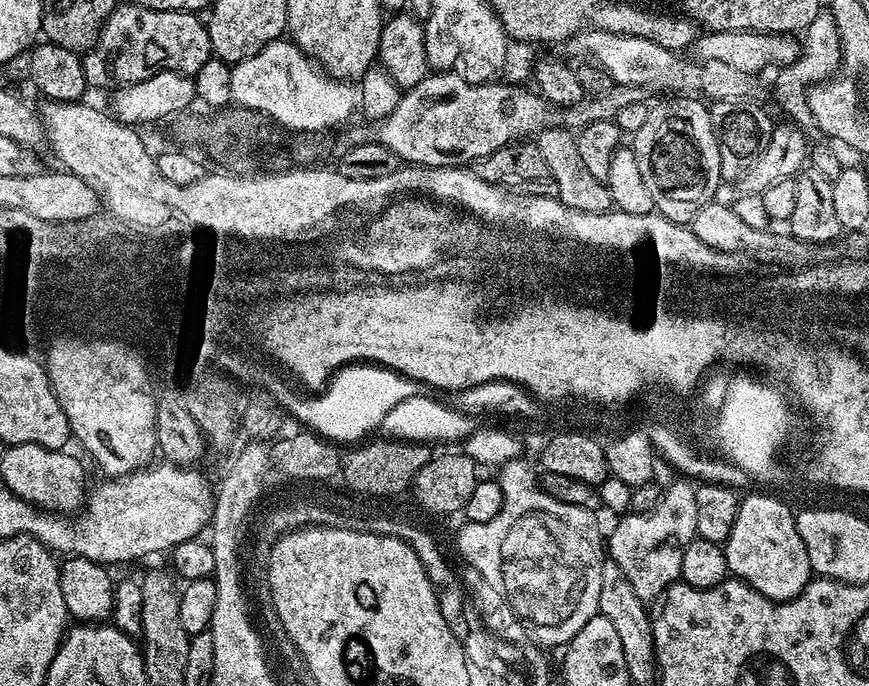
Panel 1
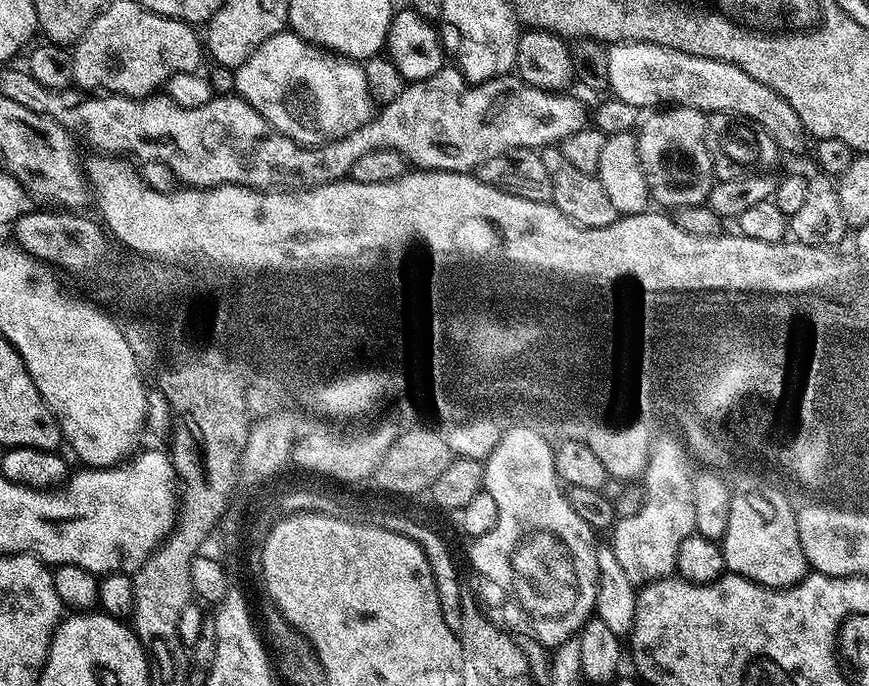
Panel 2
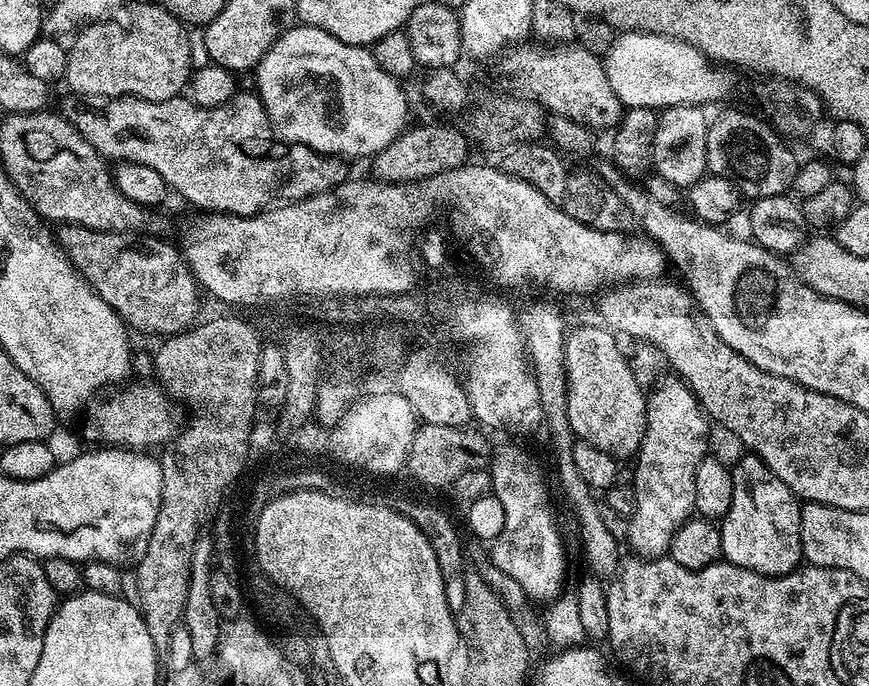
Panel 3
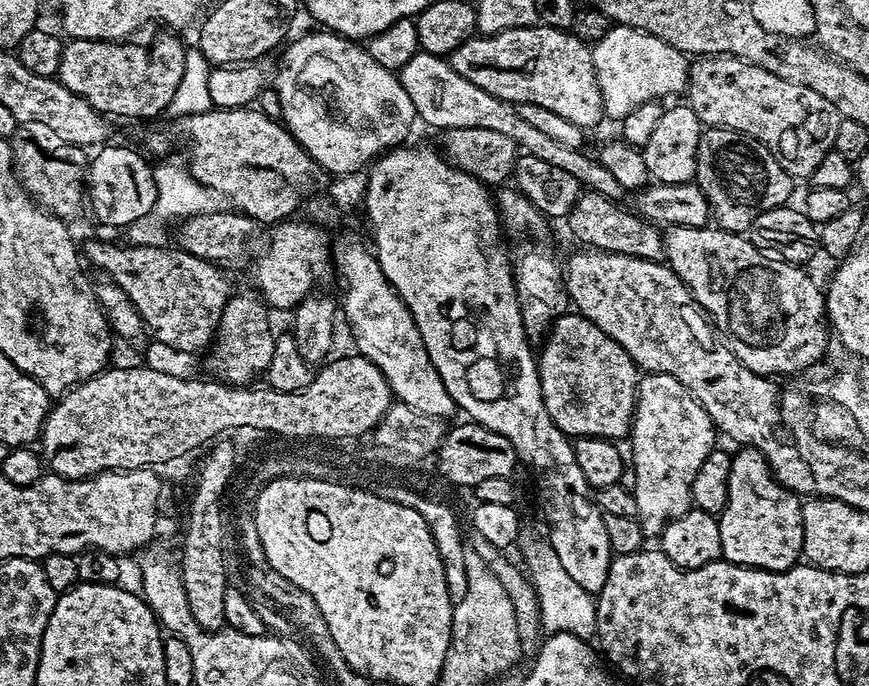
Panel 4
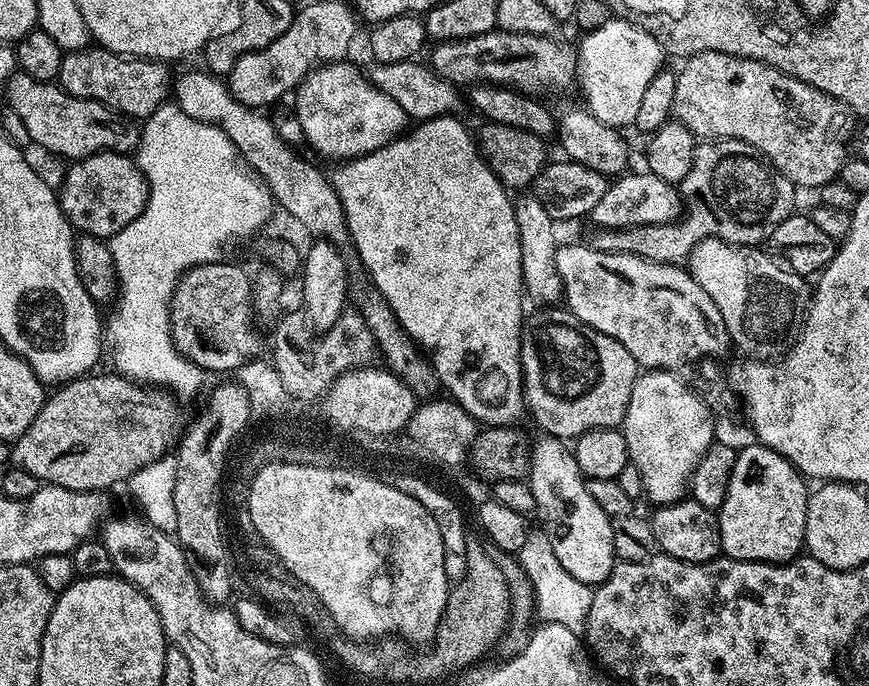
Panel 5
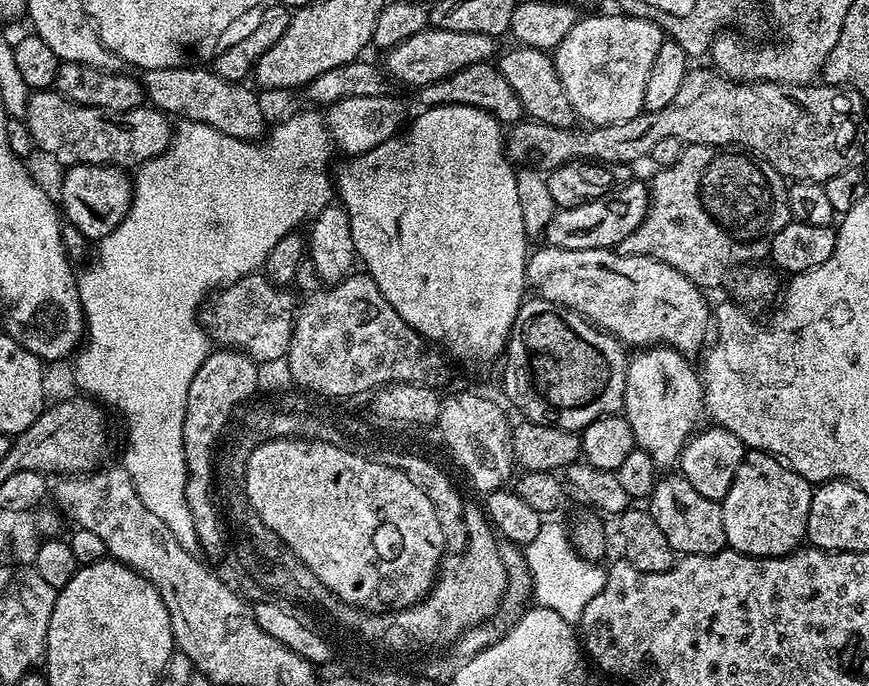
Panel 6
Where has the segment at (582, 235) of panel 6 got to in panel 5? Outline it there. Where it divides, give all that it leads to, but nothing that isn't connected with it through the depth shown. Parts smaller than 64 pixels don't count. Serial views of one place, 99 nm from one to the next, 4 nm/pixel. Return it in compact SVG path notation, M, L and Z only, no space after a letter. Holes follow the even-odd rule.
M629 171L608 185L606 194L590 214L590 220L600 230L619 230L621 228L641 228L647 224L671 224L681 215L682 197L677 185L666 182L653 172Z

